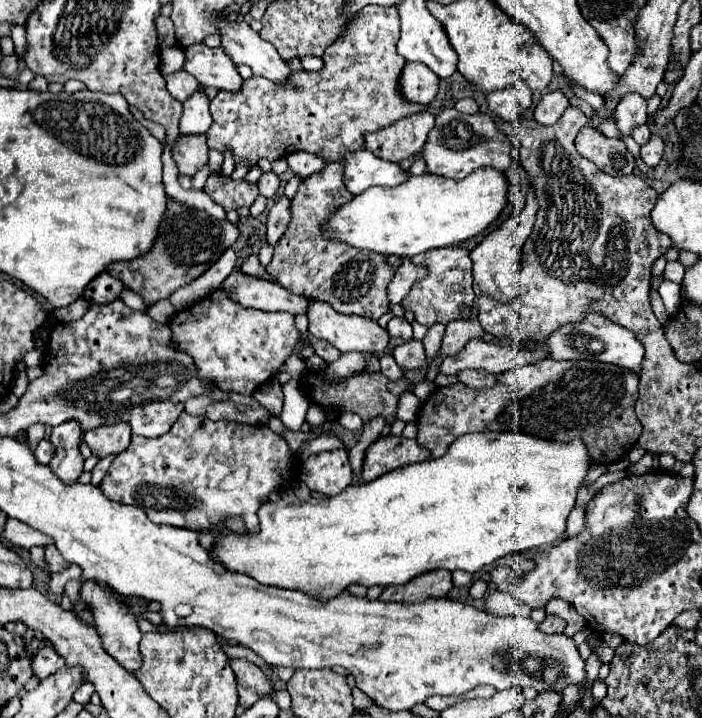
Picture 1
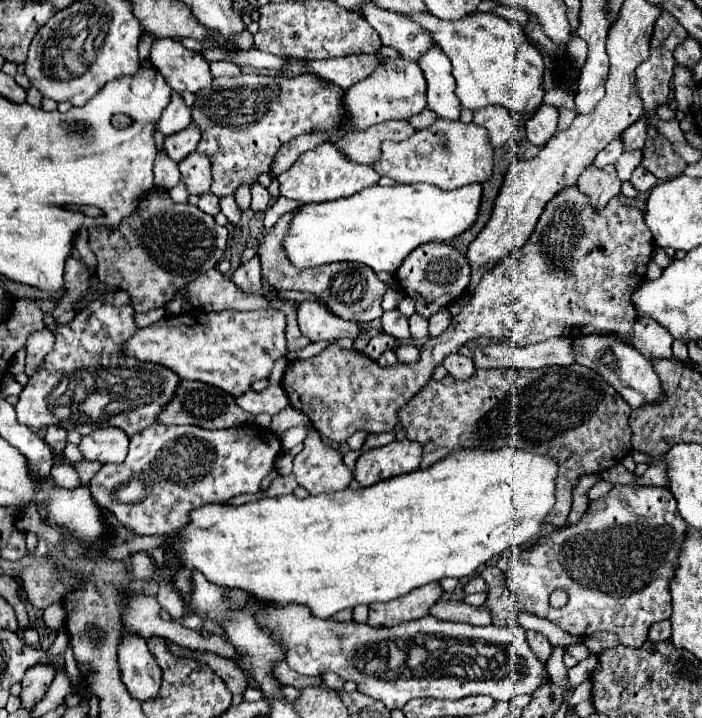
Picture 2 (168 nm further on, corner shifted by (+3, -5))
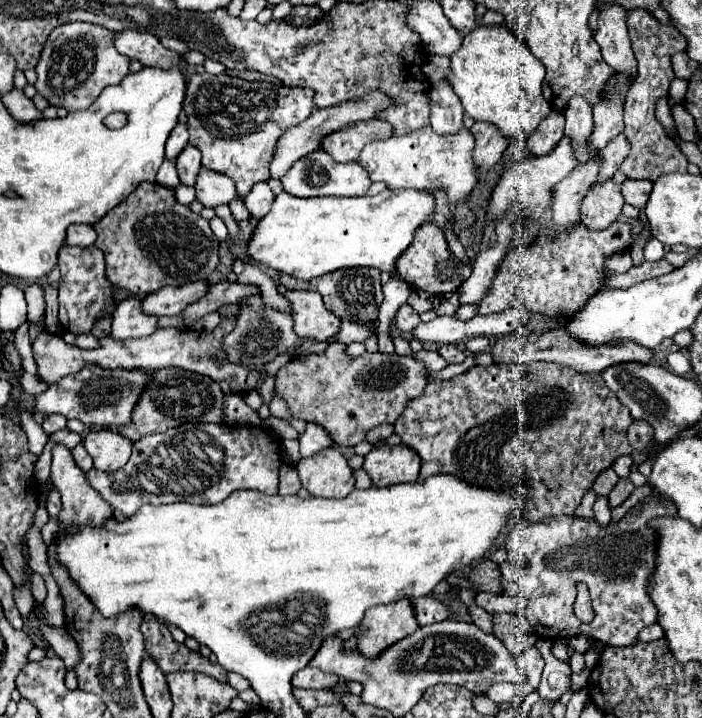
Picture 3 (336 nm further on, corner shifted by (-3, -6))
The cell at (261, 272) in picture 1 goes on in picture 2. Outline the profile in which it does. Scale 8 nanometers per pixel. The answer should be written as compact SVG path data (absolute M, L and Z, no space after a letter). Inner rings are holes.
M302 300L298 304L298 326L302 334L312 342L318 340L332 342L338 338L356 340L360 334L364 334L358 322L350 322L334 316L316 300Z

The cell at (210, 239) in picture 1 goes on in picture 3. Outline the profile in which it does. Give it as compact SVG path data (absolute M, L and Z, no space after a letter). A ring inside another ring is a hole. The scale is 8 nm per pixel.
M140 183L124 203L120 203L112 211L108 211L98 223L94 223L94 229L98 233L94 245L106 257L106 277L112 281L114 287L126 289L132 295L144 297L166 285L184 285L190 281L202 281L218 265L220 243L214 237L210 223L202 215L192 213L188 205L176 203L174 189L162 187L158 183Z

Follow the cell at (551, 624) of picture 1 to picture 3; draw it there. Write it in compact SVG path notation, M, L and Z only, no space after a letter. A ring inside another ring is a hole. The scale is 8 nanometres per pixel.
M530 647L524 651L524 655L520 657L520 665L522 669L526 671L526 679L530 685L538 685L540 683L540 675L542 675L542 669L544 669L544 661L538 653L536 647Z

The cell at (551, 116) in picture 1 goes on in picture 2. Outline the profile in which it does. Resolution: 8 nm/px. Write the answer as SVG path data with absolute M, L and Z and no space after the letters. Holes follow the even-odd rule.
M542 104L540 110L536 110L536 114L526 122L526 136L536 146L546 144L556 132L556 124L558 124L558 108Z

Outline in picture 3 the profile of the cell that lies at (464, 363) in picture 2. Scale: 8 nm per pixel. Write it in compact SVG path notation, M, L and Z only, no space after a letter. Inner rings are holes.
M442 345L438 353L448 361L448 363L462 363L466 359L464 351L460 351L456 345Z

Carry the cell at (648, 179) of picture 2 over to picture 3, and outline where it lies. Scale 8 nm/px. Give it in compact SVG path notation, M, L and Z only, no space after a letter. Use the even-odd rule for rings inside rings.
M626 179L622 183L624 201L630 203L632 207L638 207L638 209L644 209L650 191L652 191L652 183L650 181L630 181L630 179Z

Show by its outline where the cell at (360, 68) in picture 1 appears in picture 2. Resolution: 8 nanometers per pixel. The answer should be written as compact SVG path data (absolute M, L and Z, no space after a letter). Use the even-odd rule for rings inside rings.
M242 74L238 78L216 78L206 90L196 92L196 104L192 106L192 120L202 128L202 140L198 152L206 154L212 162L212 186L210 192L218 198L232 194L242 184L254 184L262 172L270 172L274 156L284 142L312 132L340 134L344 132L344 120L348 112L344 106L346 90L334 82L320 80L314 74L302 74L296 78Z

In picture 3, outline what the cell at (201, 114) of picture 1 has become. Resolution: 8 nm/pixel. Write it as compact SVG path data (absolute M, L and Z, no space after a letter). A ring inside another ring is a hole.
M188 145L176 159L176 167L178 167L178 175L180 175L180 183L182 185L194 185L196 177L202 169L200 165L200 151L192 145Z

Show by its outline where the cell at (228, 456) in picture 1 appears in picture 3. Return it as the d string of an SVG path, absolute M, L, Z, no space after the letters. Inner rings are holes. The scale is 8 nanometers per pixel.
M186 423L174 429L168 429L164 433L148 435L134 443L130 461L120 471L98 471L90 469L86 471L88 485L100 493L100 497L120 515L130 517L134 515L142 505L166 505L176 501L186 503L220 503L230 493L238 489L258 489L266 495L278 493L278 469L280 469L280 441L278 437L268 431L266 427L258 425L238 425L230 427L226 423Z

